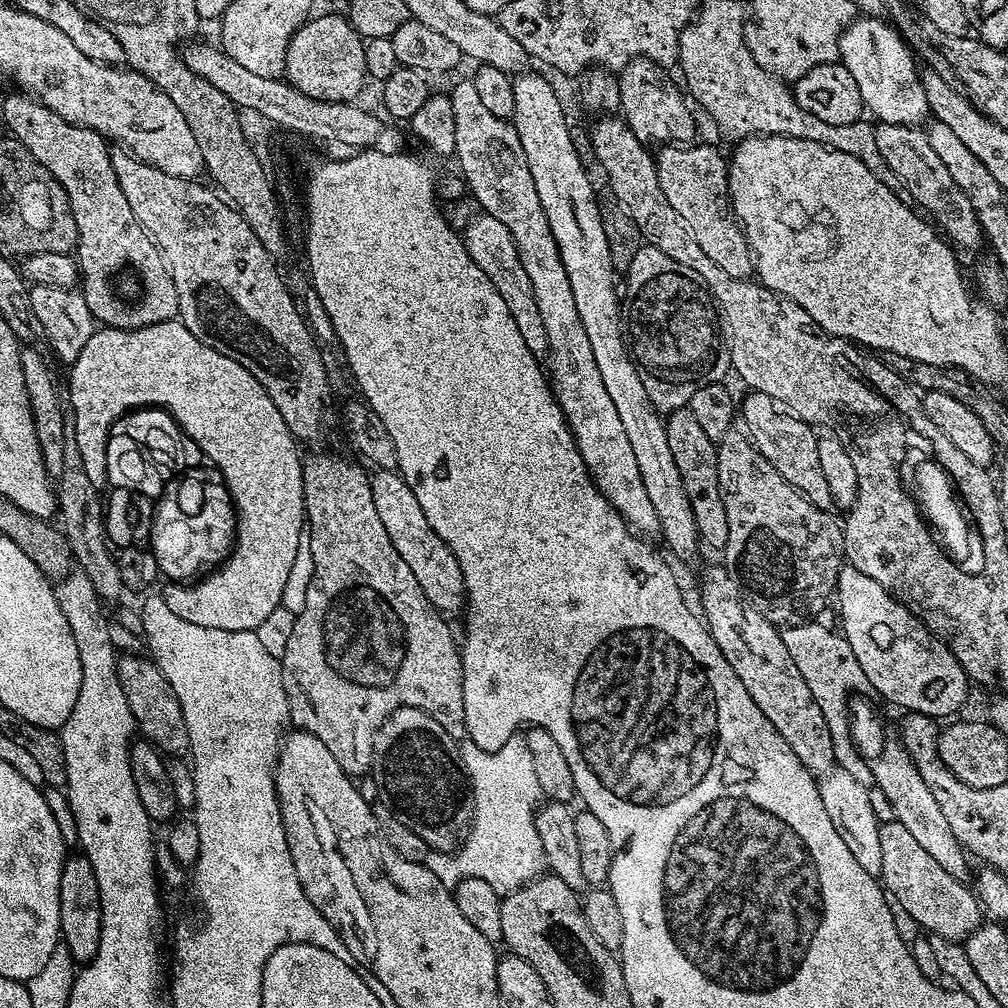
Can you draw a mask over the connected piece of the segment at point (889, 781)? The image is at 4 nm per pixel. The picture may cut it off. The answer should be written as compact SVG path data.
M897 740L894 744L888 744L888 752L884 752L884 760L880 760L880 768L876 768L875 787L880 788L886 803L892 807L891 815L902 826L906 826L908 833L915 838L922 850L950 874L950 878L967 881L968 877L968 856L964 853L964 848L960 845L957 829L946 822L946 817L942 815L942 810L938 807L938 802L934 802L934 794L930 794L926 782L922 782L922 774L918 774L918 766L910 758L910 754L905 750L903 743Z

